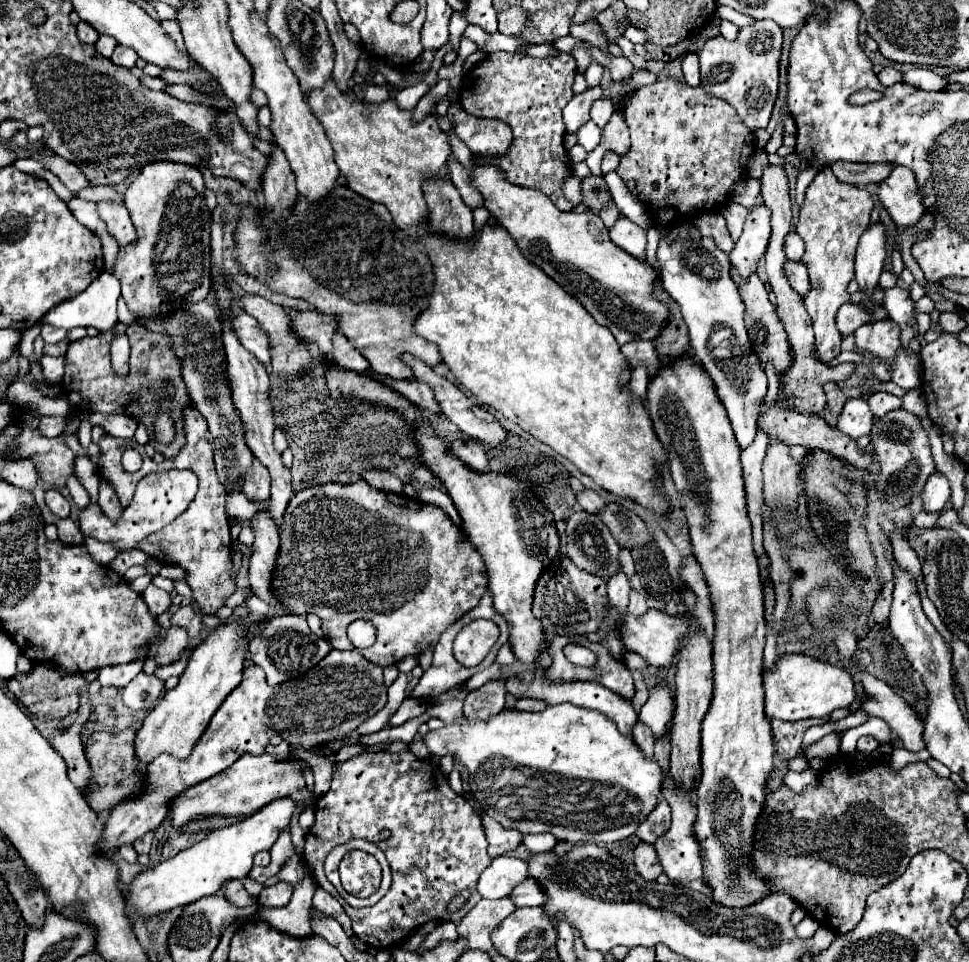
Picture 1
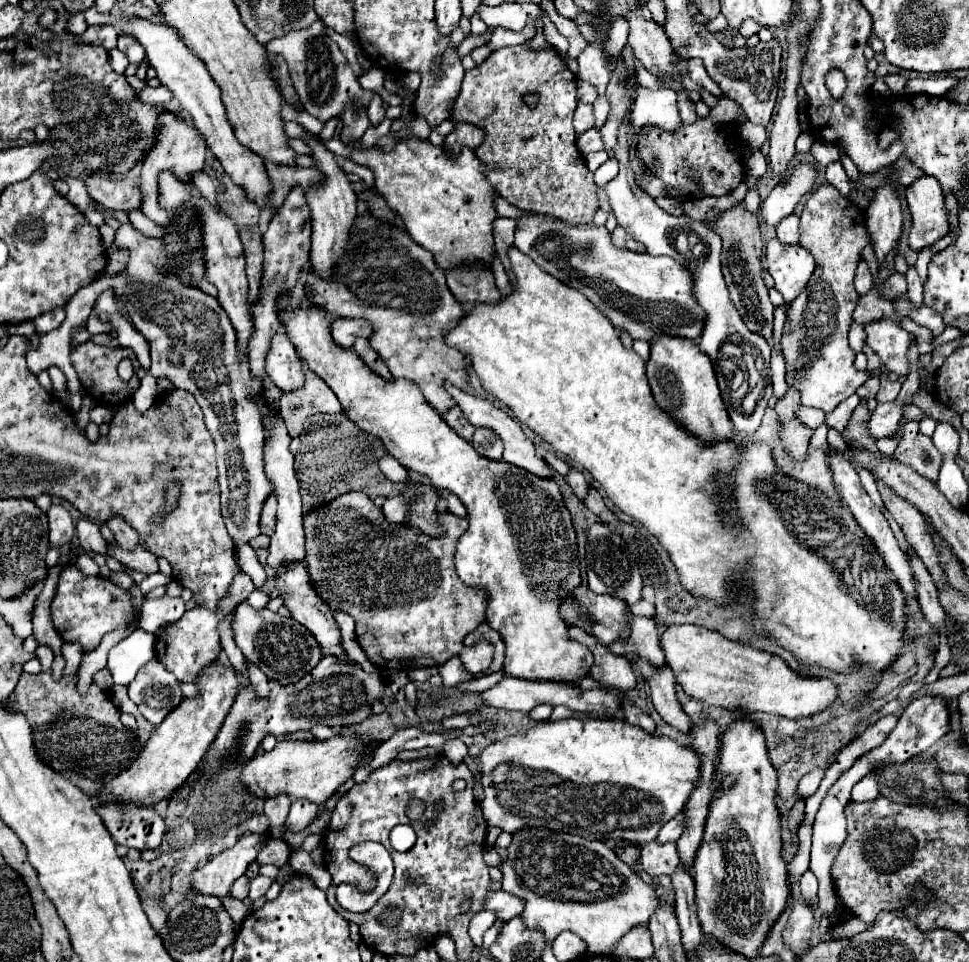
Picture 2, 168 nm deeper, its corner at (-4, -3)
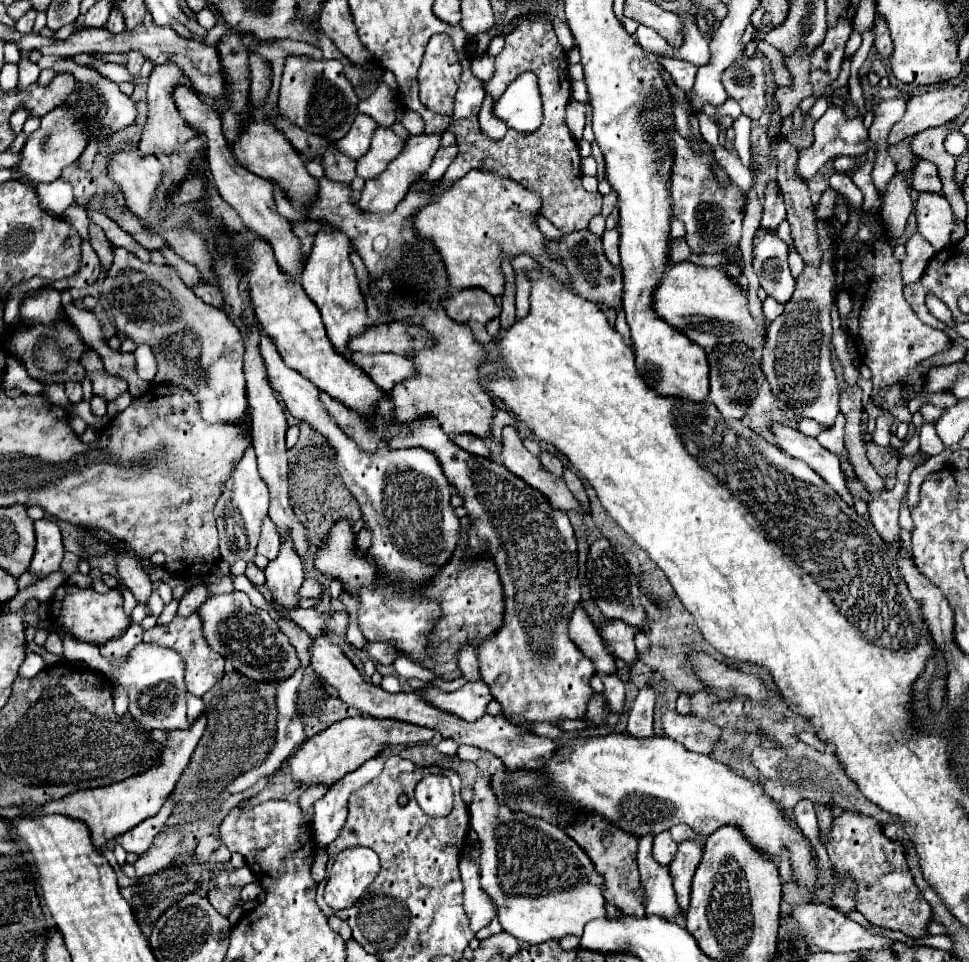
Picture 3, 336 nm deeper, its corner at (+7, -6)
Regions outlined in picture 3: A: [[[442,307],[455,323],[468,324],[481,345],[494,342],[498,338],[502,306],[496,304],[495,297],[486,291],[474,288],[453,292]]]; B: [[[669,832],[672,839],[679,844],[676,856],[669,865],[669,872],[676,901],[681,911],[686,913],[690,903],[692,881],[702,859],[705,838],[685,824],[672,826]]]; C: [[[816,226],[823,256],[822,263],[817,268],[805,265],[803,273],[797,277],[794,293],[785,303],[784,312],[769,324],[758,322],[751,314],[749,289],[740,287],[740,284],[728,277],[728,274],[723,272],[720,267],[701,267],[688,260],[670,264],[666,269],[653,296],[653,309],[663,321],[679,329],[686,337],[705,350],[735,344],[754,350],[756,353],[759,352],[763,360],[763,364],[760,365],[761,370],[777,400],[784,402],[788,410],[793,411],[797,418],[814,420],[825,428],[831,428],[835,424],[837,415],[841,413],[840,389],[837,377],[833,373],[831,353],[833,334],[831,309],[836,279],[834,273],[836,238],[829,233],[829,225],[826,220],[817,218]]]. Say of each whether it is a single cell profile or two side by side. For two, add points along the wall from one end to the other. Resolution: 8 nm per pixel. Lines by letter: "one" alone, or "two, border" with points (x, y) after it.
A: two, border (498, 318), (495, 317), (483, 324), (472, 321), (468, 324)
B: two, border (679, 844), (685, 839), (693, 839), (703, 849)
C: two, border (767, 324), (766, 341), (758, 351)

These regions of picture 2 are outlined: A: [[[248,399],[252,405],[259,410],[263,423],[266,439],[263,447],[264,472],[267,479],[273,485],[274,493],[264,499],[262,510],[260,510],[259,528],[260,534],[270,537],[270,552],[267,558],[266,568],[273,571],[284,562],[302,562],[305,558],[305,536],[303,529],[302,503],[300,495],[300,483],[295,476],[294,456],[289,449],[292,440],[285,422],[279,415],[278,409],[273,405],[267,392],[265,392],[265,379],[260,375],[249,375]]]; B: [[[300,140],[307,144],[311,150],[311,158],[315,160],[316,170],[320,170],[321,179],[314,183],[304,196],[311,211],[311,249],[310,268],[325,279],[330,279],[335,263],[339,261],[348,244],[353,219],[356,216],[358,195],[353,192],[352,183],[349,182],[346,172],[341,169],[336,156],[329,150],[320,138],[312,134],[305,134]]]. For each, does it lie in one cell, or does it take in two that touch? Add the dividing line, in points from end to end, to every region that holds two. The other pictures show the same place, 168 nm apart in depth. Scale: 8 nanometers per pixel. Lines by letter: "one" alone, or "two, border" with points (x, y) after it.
A: two, border (274, 493), (277, 506), (274, 528), (270, 537)
B: one

